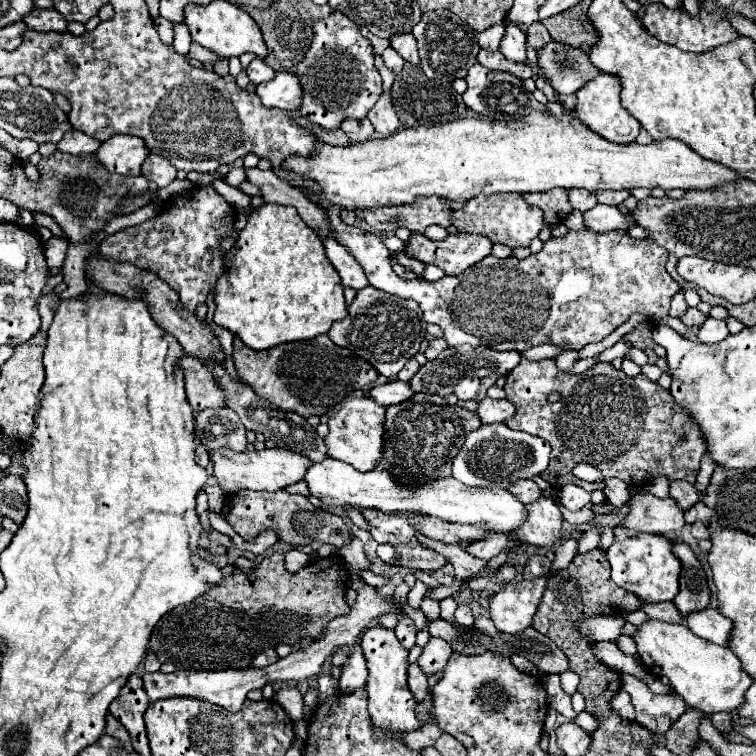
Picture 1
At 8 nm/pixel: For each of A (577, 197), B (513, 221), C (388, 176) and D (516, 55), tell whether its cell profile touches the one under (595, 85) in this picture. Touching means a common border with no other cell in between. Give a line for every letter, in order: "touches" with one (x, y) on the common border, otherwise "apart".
A: apart
B: apart
C: touches (598, 133)
D: apart

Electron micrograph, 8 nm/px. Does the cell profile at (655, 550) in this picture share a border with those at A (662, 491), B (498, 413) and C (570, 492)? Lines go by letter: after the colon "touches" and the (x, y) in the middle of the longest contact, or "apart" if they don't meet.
A: apart
B: apart
C: apart

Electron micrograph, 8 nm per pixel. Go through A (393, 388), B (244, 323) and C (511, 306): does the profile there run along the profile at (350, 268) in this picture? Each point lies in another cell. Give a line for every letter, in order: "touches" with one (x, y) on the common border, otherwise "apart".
A: apart
B: touches (331, 264)
C: touches (352, 256)

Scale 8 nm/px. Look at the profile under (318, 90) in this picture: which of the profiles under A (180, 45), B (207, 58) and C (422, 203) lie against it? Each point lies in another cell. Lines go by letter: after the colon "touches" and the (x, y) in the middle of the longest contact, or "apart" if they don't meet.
A: apart
B: apart
C: apart

